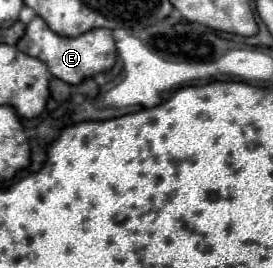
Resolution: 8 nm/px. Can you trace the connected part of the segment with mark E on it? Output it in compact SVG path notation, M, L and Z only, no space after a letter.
M35 16L27 24L25 36L17 42L17 48L29 56L43 60L47 64L49 72L67 84L81 84L83 78L111 70L111 66L115 64L115 58L117 58L113 32L109 28L95 28L95 30L89 30L81 36L67 38L67 36L59 36L59 34L51 32L47 28L47 24L43 22L43 18L39 18L39 16Z

